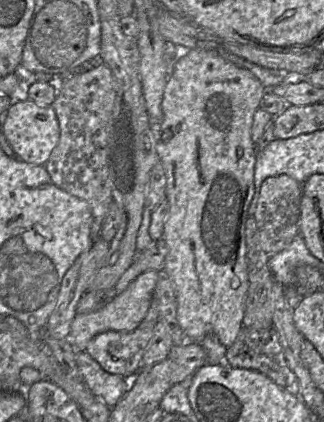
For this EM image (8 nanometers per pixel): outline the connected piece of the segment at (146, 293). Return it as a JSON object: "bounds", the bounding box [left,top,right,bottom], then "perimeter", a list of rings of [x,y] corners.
{"bounds":[69,271,159,351],"perimeter":[[[145,271],[125,291],[116,295],[100,310],[76,314],[71,323],[69,333],[69,339],[76,351],[85,351],[89,341],[99,333],[106,331],[131,332],[135,330],[147,315],[158,278],[159,271]]]}

